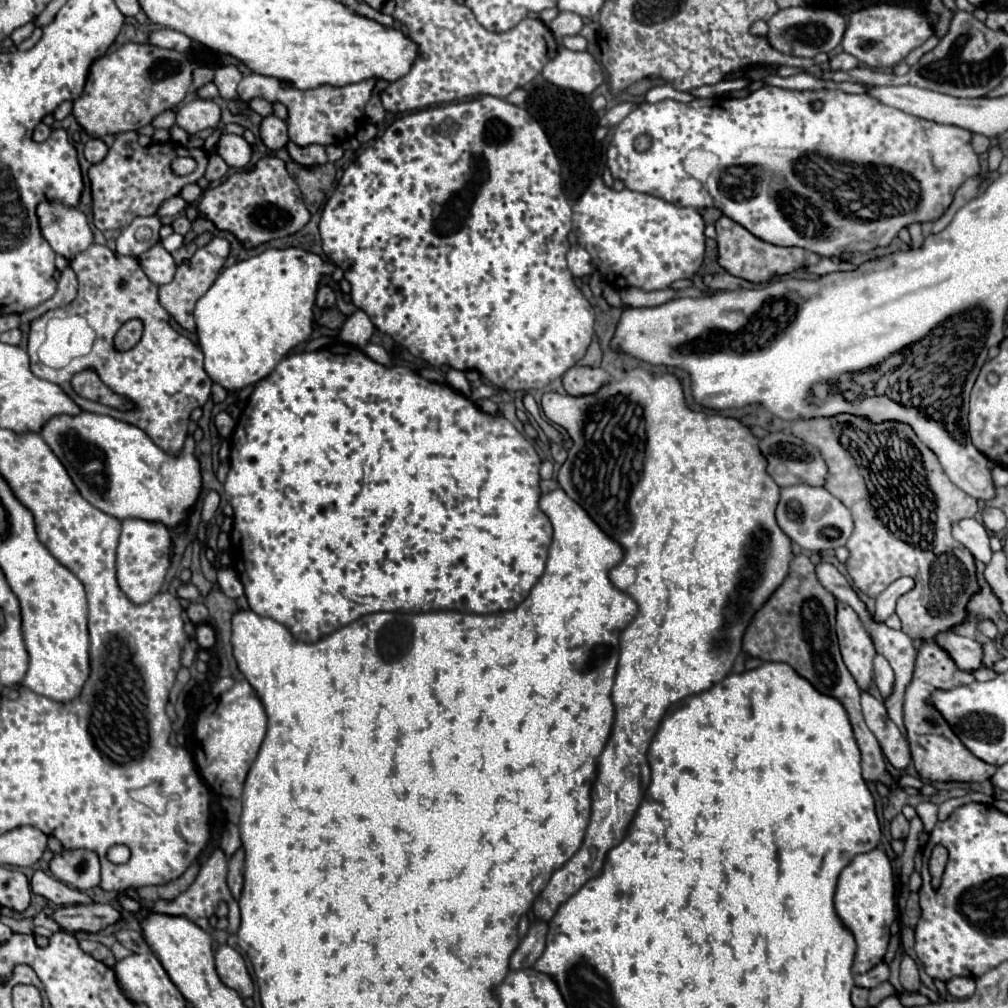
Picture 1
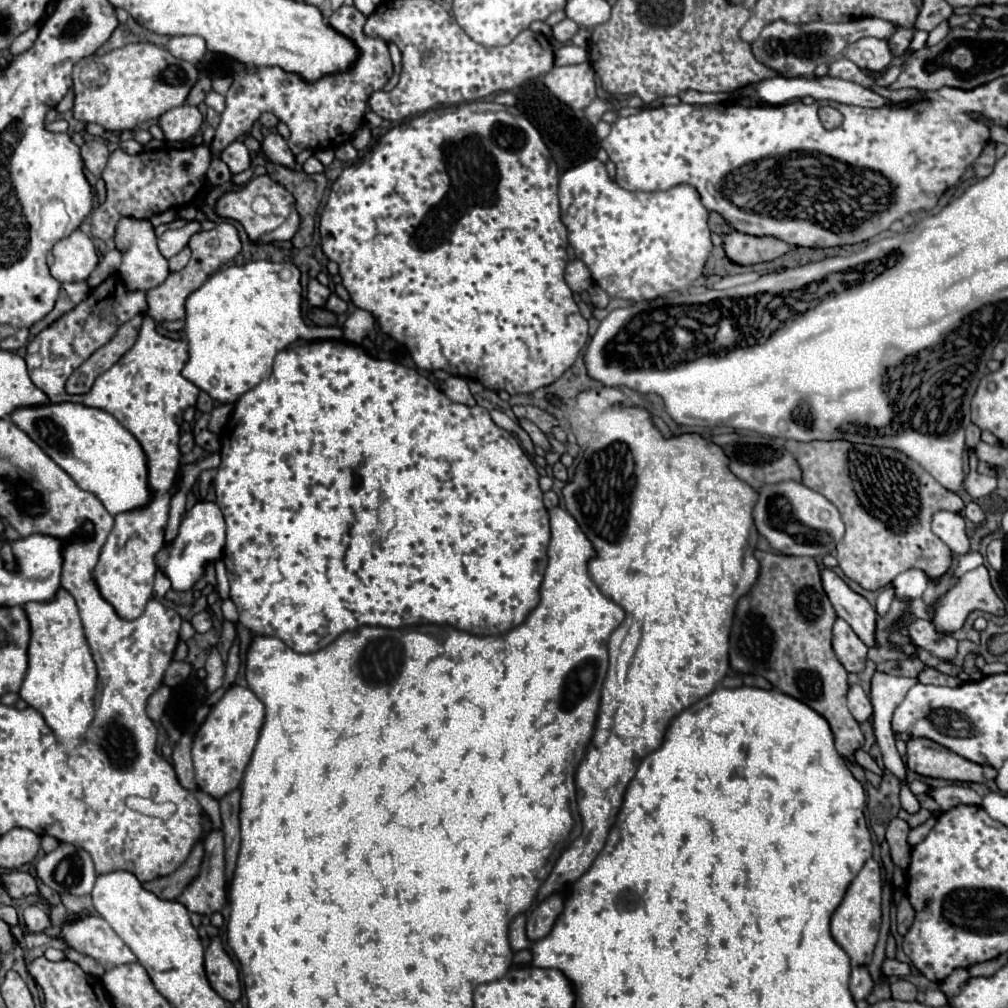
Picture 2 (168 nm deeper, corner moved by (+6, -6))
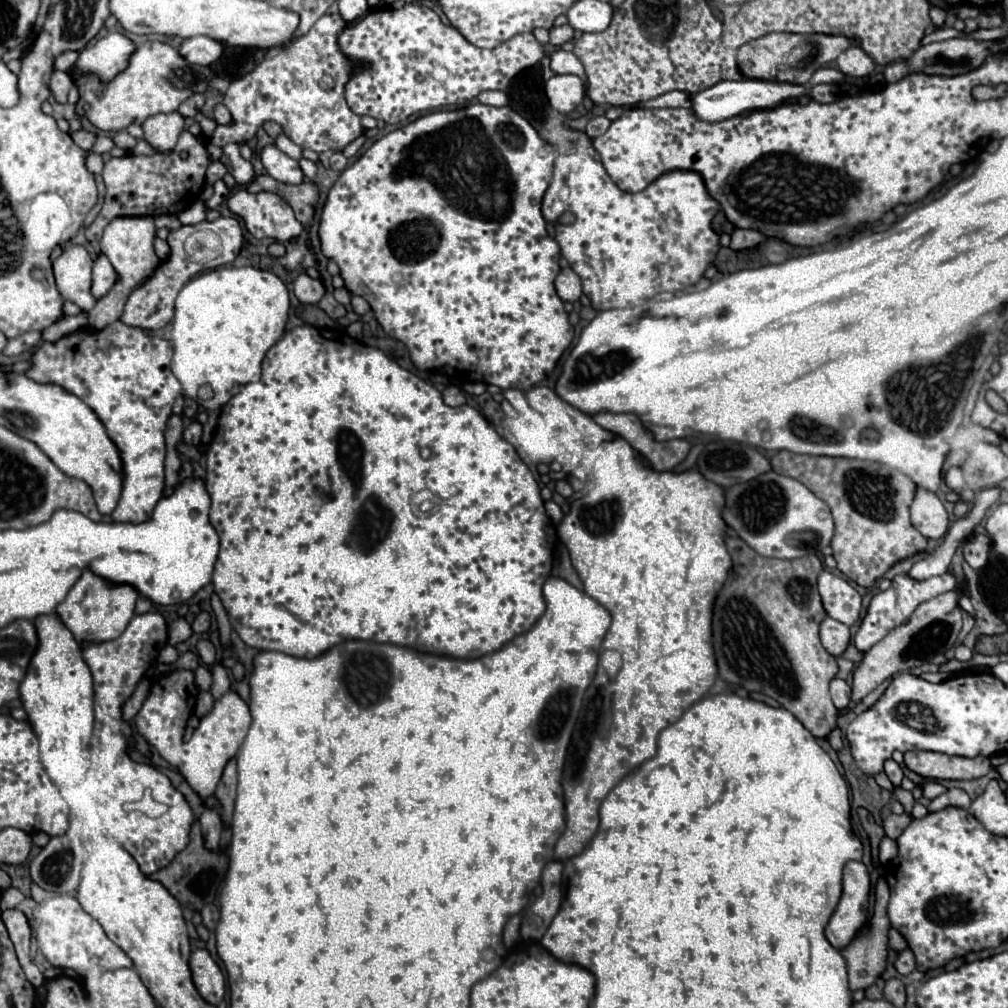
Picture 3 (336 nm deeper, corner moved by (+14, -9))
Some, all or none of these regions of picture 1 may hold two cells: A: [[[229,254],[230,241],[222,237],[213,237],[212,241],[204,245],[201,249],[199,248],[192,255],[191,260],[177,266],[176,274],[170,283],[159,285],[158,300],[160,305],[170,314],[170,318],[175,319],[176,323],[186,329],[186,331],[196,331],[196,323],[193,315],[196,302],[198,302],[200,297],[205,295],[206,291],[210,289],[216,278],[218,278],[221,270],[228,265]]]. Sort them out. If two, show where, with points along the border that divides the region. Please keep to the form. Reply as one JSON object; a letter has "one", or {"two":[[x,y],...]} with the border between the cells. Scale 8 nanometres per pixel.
{"A":"one"}

